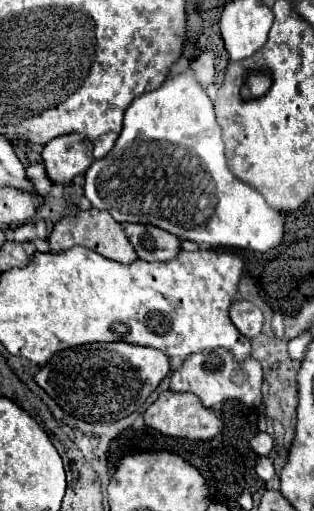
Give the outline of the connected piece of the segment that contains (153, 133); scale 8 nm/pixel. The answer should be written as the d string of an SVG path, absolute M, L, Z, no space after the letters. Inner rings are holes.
M192 70L174 78L148 94L134 98L124 112L124 128L114 148L102 160L96 160L86 170L84 196L94 208L106 210L120 224L152 224L182 240L192 240L208 248L244 248L268 252L278 246L284 236L284 218L270 208L264 196L250 184L242 182L228 170L220 126L216 124L214 104L206 90L196 82Z

